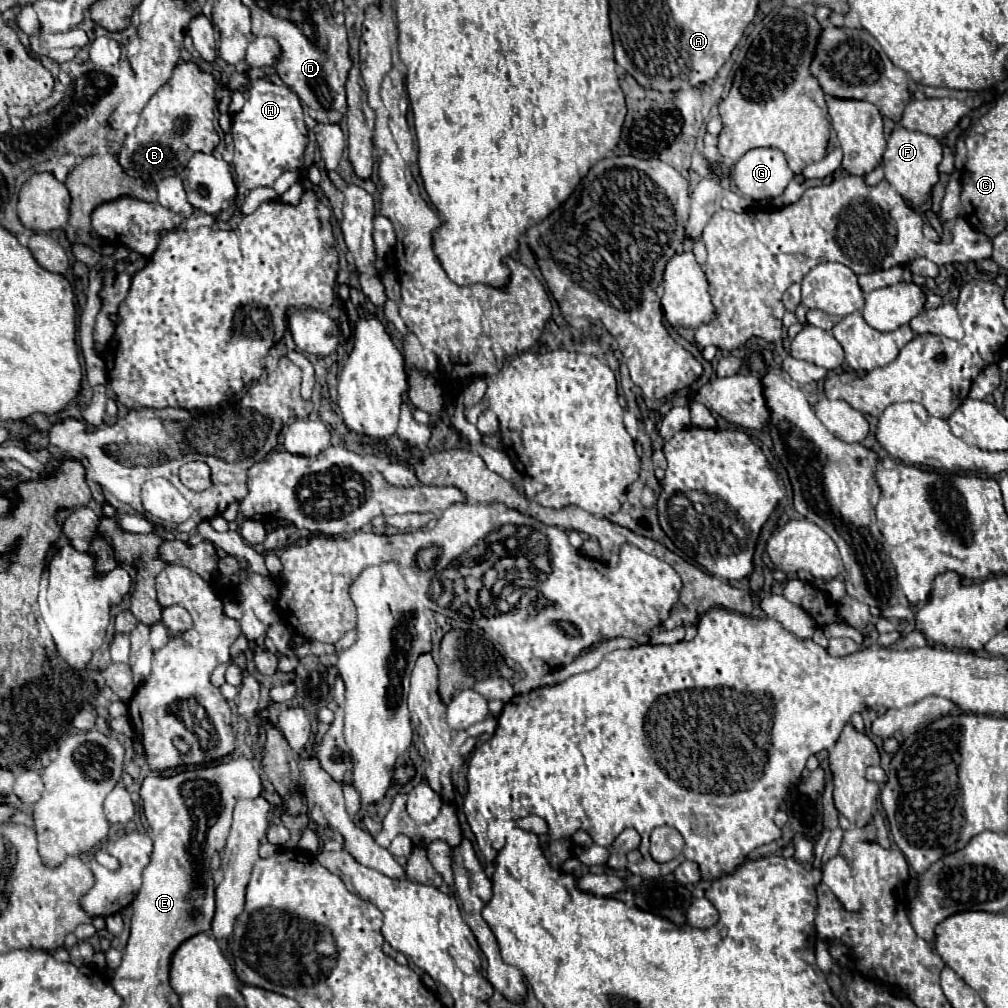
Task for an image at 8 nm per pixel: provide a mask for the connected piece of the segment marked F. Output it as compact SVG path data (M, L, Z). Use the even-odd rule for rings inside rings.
M895 127L891 131L891 135L887 137L887 151L883 155L885 179L907 201L911 201L913 205L923 205L931 195L931 187L939 179L937 165L939 165L941 157L943 157L943 149L935 137L919 133L919 131Z

